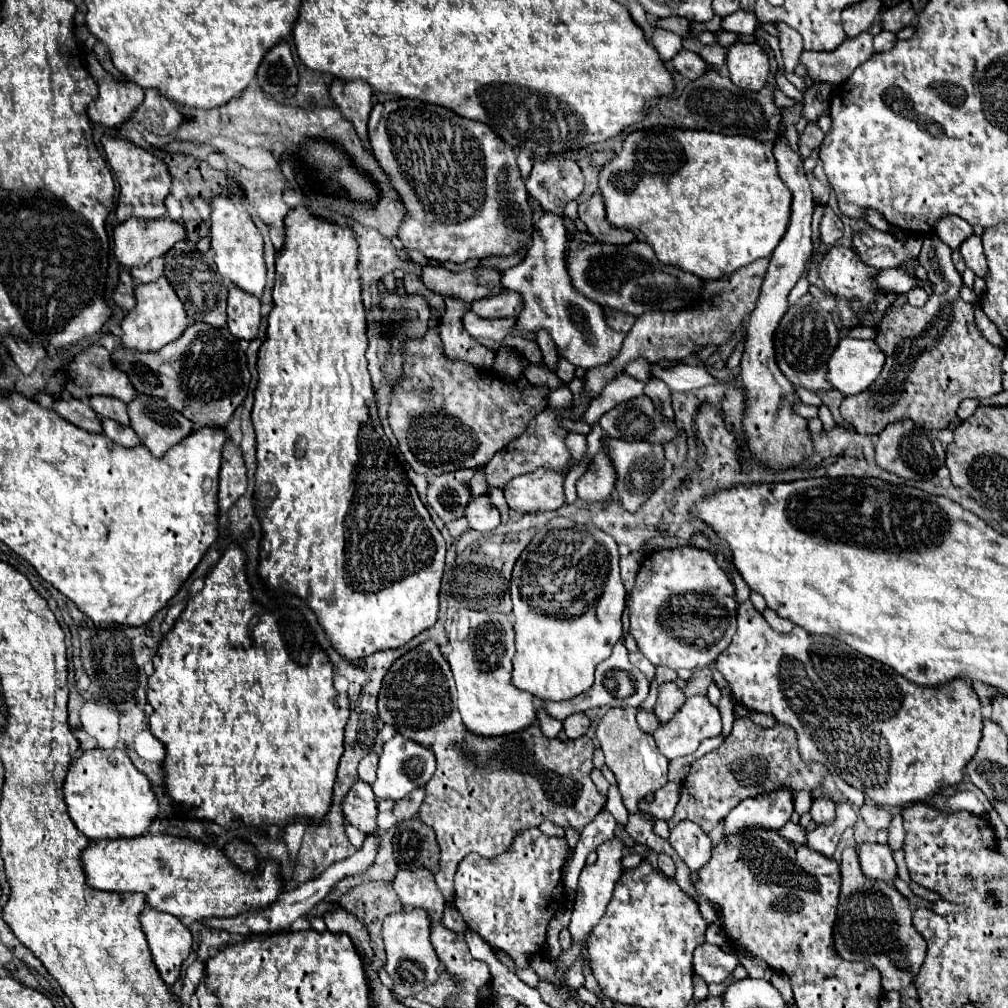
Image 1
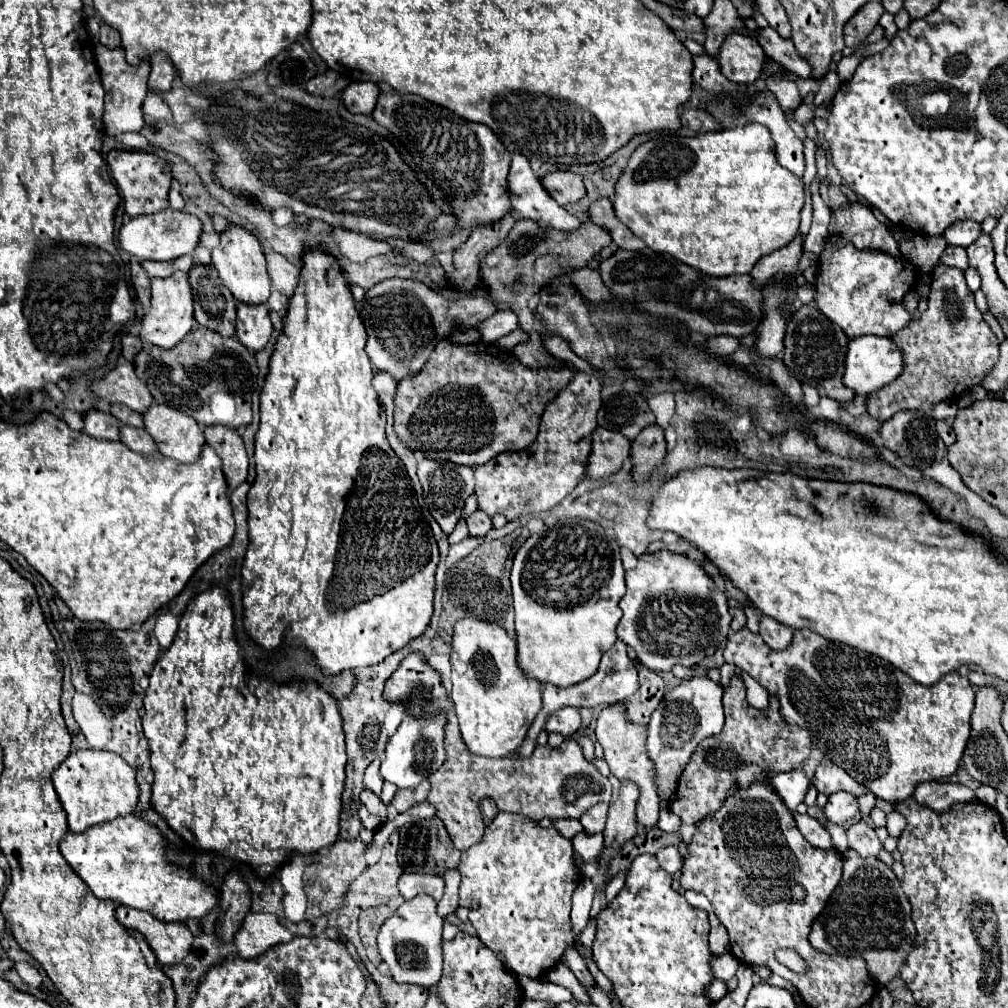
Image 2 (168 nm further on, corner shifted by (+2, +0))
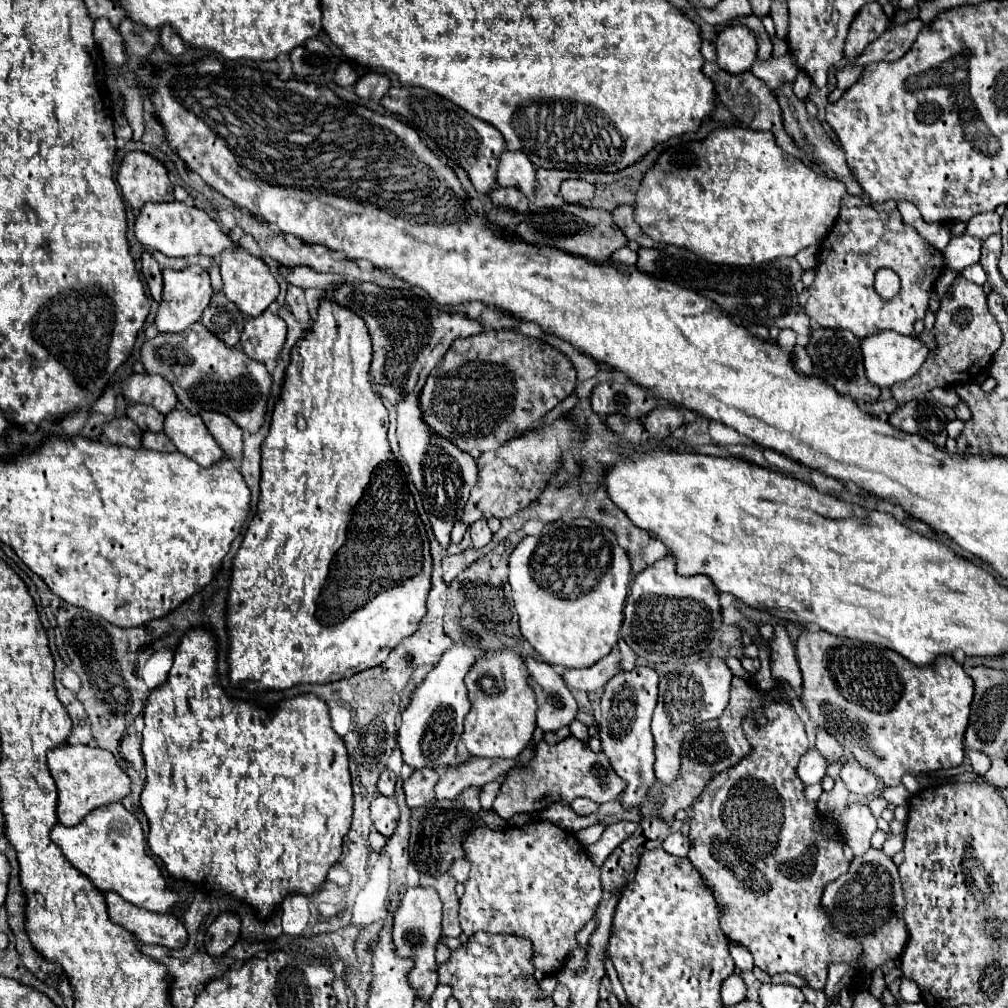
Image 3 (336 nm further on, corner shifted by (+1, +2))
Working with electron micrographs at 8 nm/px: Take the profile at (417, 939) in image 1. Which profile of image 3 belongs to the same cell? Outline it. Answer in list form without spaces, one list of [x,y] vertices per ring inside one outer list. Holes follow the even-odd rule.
[[[407,887],[401,897],[401,905],[395,911],[393,925],[393,943],[397,947],[397,955],[411,957],[415,961],[415,969],[409,973],[409,983],[415,989],[417,997],[429,1001],[437,987],[437,963],[435,963],[435,947],[441,937],[441,899],[433,887]]]

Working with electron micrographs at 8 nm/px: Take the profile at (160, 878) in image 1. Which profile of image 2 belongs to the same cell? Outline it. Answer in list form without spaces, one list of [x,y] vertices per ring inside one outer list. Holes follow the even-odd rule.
[[[134,815],[94,825],[86,833],[68,833],[60,851],[96,897],[148,911],[160,921],[200,919],[220,903],[220,893],[212,885],[198,881],[190,869],[168,863],[168,841],[164,843],[154,825]]]

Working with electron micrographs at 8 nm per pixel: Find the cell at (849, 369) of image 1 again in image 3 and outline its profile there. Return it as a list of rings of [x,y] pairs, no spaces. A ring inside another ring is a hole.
[[[881,331],[881,333],[875,333],[867,339],[863,339],[861,349],[863,349],[863,357],[865,357],[867,379],[877,387],[891,387],[899,381],[911,379],[921,369],[921,365],[925,363],[927,355],[929,355],[929,349],[927,349],[927,345],[923,345],[921,339],[917,339],[913,335],[901,335],[895,331]]]

